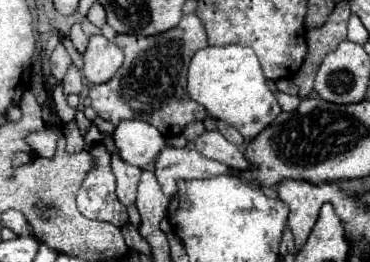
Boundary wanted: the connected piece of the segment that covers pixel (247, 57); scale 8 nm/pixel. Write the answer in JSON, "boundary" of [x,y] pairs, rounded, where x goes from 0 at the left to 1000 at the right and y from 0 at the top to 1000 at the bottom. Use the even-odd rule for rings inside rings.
{"boundary":[[[646,168],[559,176],[549,191],[532,191],[511,244],[505,359],[516,382],[554,405],[576,450],[608,458],[614,473],[641,489],[668,542],[678,542],[759,435],[759,405],[743,359],[722,336],[722,305],[689,198]]]}

